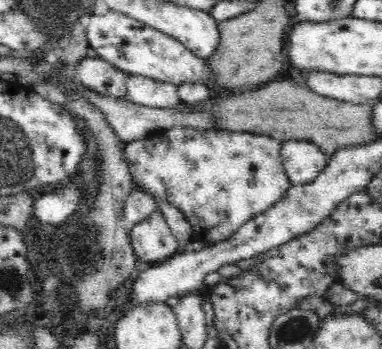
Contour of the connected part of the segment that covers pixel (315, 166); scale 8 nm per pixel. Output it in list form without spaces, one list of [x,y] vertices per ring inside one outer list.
[[[301,139],[283,141],[280,158],[292,186],[313,182],[329,162],[317,145]]]

